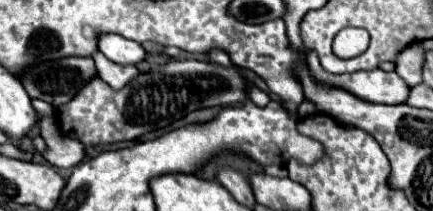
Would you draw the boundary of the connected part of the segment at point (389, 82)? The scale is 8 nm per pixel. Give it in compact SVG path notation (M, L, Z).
M307 50L307 64L319 82L345 88L367 102L381 104L403 104L409 98L409 86L397 72L369 70L369 72L353 72L353 74L329 74L321 68L319 58L313 50Z

